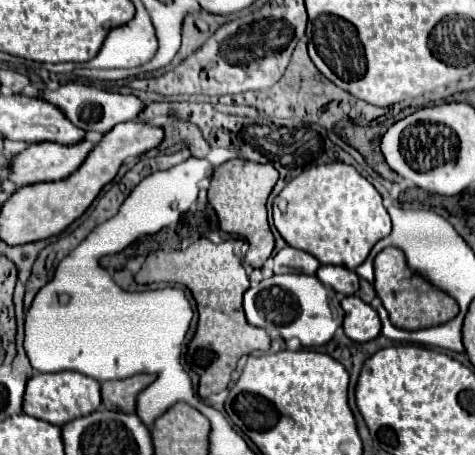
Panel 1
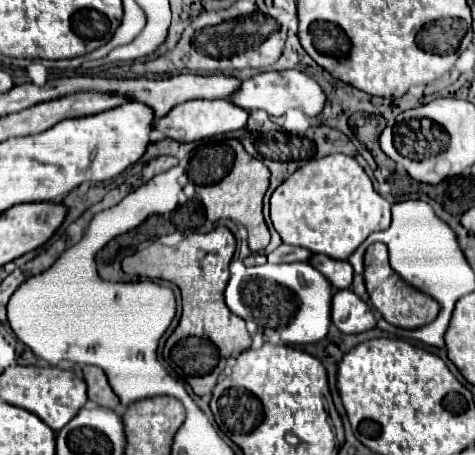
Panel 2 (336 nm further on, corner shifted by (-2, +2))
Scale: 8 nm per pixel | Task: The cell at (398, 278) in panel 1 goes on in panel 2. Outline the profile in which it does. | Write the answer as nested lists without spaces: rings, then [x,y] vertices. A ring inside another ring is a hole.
[[[382,242],[372,244],[364,254],[364,282],[366,282],[366,290],[370,294],[372,306],[392,326],[420,328],[420,326],[426,326],[428,322],[432,322],[438,316],[438,310],[440,310],[438,302],[434,298],[422,294],[420,290],[408,286],[406,282],[402,282],[402,278],[390,268],[390,264],[388,264],[388,248]]]

